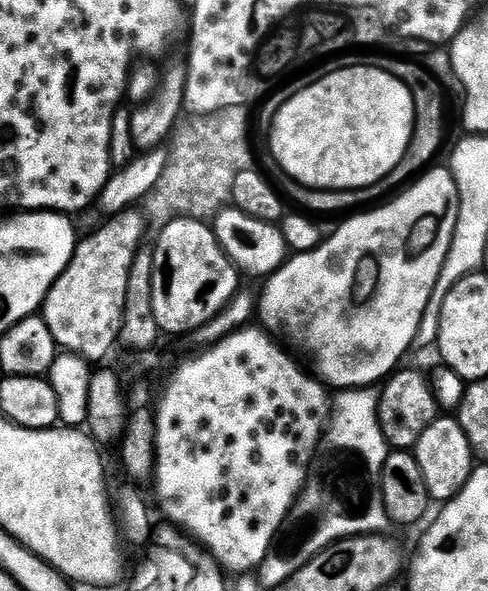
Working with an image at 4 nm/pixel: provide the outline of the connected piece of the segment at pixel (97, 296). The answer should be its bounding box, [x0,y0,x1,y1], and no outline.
[42,208,146,364]

